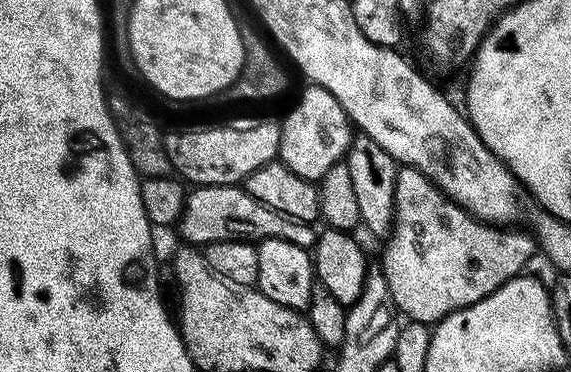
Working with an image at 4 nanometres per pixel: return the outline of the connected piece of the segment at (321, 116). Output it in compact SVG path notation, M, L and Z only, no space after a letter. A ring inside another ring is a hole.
M314 83L306 87L308 89L300 95L299 102L288 111L287 118L282 118L279 130L278 160L287 165L289 171L301 175L309 182L318 183L331 167L346 158L347 150L350 149L353 140L353 126L350 117L341 107L341 103L337 103L337 99L329 95L329 91L325 91L320 85Z

